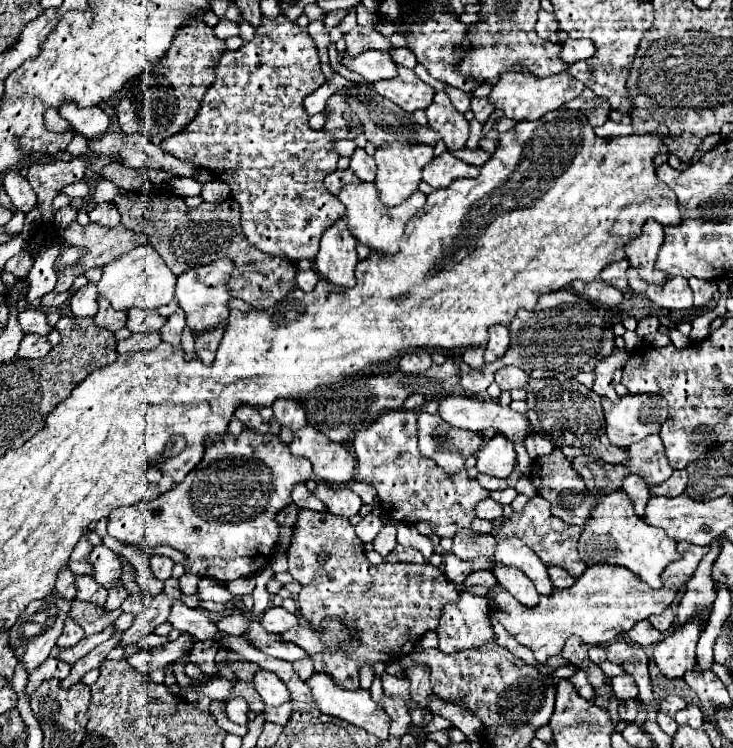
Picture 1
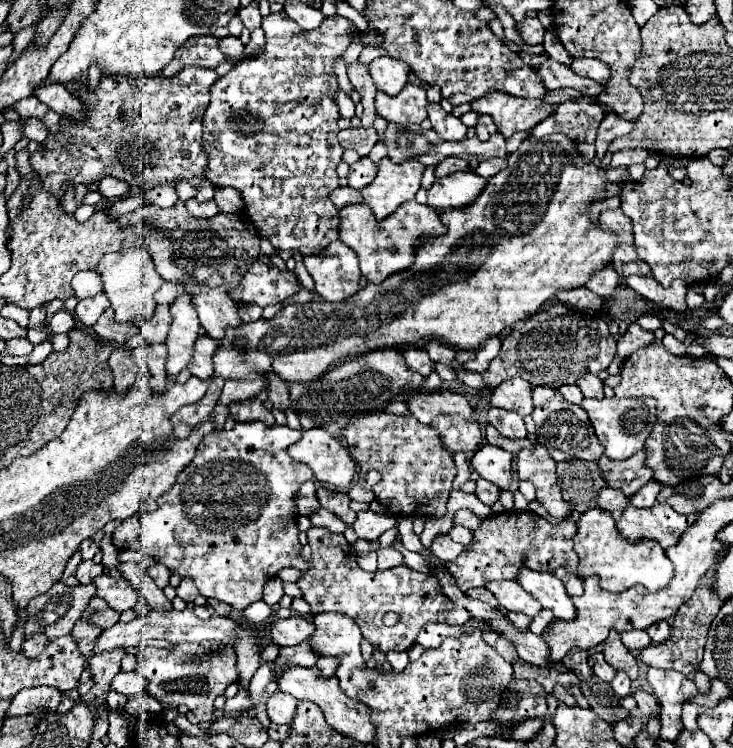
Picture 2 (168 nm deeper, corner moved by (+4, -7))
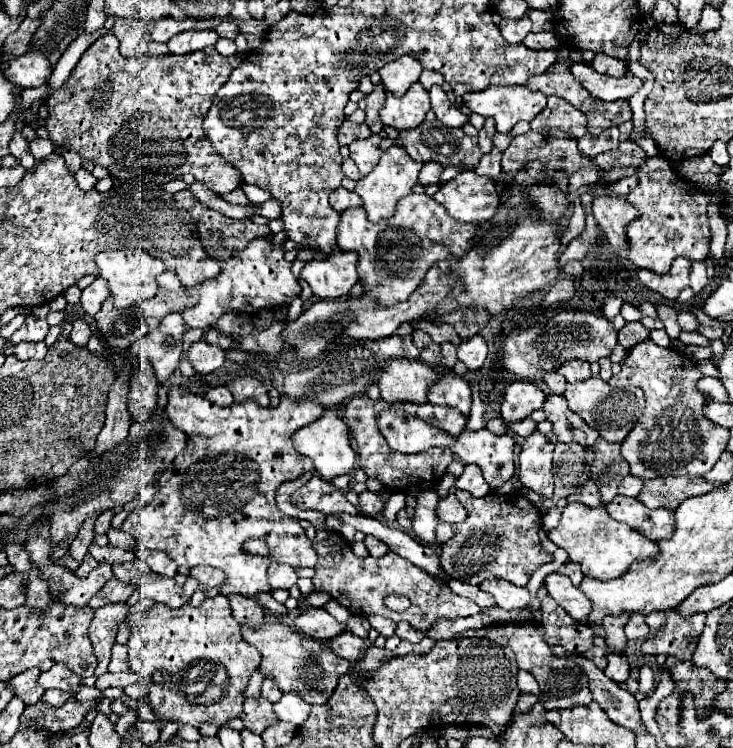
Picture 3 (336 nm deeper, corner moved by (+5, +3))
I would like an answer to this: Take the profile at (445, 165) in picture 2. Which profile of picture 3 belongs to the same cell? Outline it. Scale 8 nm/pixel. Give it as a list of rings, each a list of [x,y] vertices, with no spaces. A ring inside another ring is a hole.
[[[426,162],[424,168],[420,170],[420,178],[418,178],[418,182],[420,182],[422,186],[438,184],[442,170],[444,170],[444,166],[442,166],[440,162]]]

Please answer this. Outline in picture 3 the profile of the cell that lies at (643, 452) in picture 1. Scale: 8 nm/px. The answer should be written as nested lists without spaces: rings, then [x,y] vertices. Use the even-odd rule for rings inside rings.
[[[600,438],[592,448],[586,450],[586,460],[590,464],[594,482],[598,482],[602,502],[610,504],[612,498],[618,494],[622,478],[630,474],[630,466],[620,454],[620,446],[614,446]]]

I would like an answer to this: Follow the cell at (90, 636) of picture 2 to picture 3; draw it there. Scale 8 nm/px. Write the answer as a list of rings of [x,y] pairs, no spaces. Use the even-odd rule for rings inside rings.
[[[108,604],[108,606],[94,610],[92,624],[88,628],[88,638],[92,642],[96,658],[100,662],[94,672],[96,676],[102,676],[108,670],[110,650],[114,646],[118,626],[124,622],[124,618],[128,614],[128,608],[130,608],[128,604]]]

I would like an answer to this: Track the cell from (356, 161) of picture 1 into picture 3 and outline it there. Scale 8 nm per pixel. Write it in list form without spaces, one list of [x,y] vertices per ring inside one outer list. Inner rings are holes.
[[[378,134],[366,138],[366,140],[356,140],[350,144],[350,158],[356,162],[358,170],[362,176],[370,174],[374,166],[378,164],[380,156],[394,144],[392,138],[380,138]]]

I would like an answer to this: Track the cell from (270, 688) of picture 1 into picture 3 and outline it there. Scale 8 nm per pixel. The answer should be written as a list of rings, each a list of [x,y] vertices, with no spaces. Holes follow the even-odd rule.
[[[286,692],[286,694],[282,694],[282,698],[278,702],[274,702],[274,712],[276,712],[278,720],[286,720],[294,726],[300,726],[308,718],[310,708],[312,706],[294,692]]]

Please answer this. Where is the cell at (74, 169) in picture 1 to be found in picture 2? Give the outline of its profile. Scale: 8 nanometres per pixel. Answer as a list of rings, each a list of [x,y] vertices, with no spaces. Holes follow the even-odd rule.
[[[189,66],[183,68],[173,78],[159,76],[103,76],[99,86],[93,90],[87,80],[79,82],[77,98],[83,100],[83,108],[87,108],[87,124],[71,124],[67,116],[61,116],[61,130],[57,134],[49,134],[41,144],[41,150],[31,154],[31,166],[39,174],[47,192],[57,198],[63,198],[63,182],[71,180],[73,184],[89,184],[99,182],[107,176],[127,182],[129,186],[145,186],[145,184],[175,184],[179,180],[189,180],[195,188],[203,184],[207,170],[207,154],[201,146],[201,120],[209,104],[211,84],[217,80],[217,72],[213,68]]]

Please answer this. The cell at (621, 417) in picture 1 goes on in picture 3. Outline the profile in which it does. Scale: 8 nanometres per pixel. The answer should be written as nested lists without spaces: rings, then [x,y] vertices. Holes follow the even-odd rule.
[[[592,376],[586,382],[568,384],[564,398],[568,400],[568,406],[580,414],[580,418],[608,442],[624,442],[628,432],[634,428],[634,424],[644,414],[644,392],[640,388],[614,388],[606,384],[600,376]]]

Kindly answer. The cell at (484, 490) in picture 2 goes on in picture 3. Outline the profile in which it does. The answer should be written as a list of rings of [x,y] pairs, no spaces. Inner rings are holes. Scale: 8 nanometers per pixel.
[[[466,466],[464,472],[462,472],[462,476],[456,480],[456,488],[466,490],[472,496],[486,496],[486,494],[494,492],[492,486],[484,482],[482,472],[478,470],[478,466]]]

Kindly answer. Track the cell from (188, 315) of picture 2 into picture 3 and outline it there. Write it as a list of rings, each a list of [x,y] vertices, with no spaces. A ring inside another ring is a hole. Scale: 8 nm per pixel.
[[[172,312],[160,320],[160,326],[154,332],[148,332],[130,348],[132,354],[140,358],[148,358],[152,362],[160,384],[164,384],[170,378],[170,374],[178,368],[178,360],[182,356],[180,338],[184,332],[186,332],[186,324],[182,314]]]

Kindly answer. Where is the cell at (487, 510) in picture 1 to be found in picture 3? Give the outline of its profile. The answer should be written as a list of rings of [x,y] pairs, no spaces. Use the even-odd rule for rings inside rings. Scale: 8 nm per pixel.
[[[448,494],[438,504],[438,518],[442,522],[450,522],[450,524],[464,522],[466,520],[466,508],[460,504],[460,500],[454,494]]]

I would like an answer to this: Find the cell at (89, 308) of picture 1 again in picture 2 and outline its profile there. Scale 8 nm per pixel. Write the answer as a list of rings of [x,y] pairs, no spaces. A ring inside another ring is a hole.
[[[103,292],[91,296],[91,298],[83,298],[77,308],[75,308],[75,316],[81,324],[85,326],[93,326],[97,322],[97,318],[109,308],[109,300]]]

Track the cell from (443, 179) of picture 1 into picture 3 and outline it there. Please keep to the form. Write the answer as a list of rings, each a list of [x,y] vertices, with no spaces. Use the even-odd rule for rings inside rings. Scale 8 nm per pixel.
[[[474,170],[460,172],[450,182],[440,184],[432,198],[460,222],[488,220],[500,202],[494,182],[486,176],[478,176]]]

